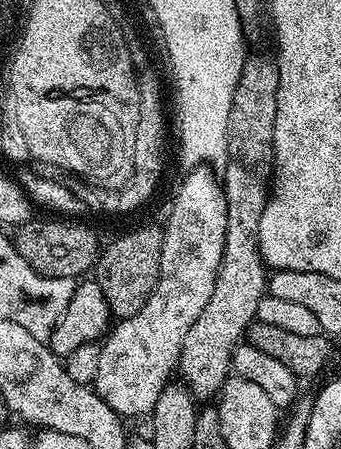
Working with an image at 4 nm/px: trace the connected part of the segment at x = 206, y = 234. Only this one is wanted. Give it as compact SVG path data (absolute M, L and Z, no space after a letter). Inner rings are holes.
M206 164L193 167L187 173L190 175L179 184L174 203L170 206L170 215L164 221L160 276L156 288L152 296L148 296L144 308L140 308L136 316L121 319L101 343L100 368L96 371L92 389L102 397L104 404L108 404L108 408L112 408L123 419L154 413L156 400L160 400L162 389L171 381L170 373L175 373L178 357L184 348L184 336L188 336L188 328L196 324L196 316L204 312L212 296L212 288L216 288L216 276L224 256L224 240L228 232L228 208L219 175L210 170L213 169Z

